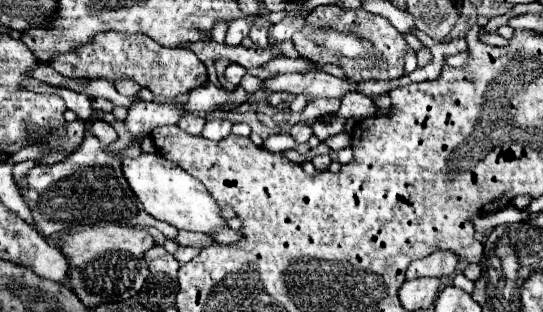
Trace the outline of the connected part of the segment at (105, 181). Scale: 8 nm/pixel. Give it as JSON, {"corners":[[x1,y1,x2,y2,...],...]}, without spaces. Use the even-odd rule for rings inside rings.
{"corners":[[86,134,80,148,64,162,52,166,34,166,28,172,28,190,22,190,22,194,30,200,30,210,38,230,44,234,58,234,96,222,158,228,160,222,144,212,140,200,136,200,122,174,122,160,138,158,140,154,142,150,138,144,110,154,104,150,100,138]]}

